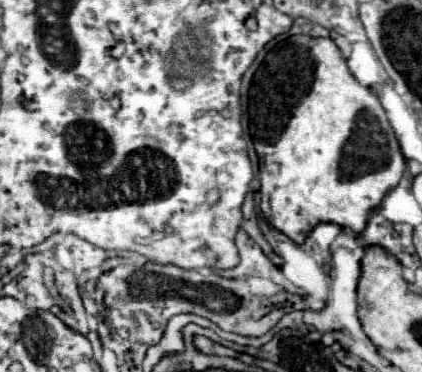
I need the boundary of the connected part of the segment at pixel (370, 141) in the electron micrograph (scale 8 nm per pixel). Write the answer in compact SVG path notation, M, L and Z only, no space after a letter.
M291 35L285 41L277 43L273 49L267 51L263 63L259 65L259 69L253 75L251 87L249 87L249 133L253 139L253 147L257 151L259 157L259 177L261 177L261 211L267 217L267 221L279 229L281 233L285 233L289 239L293 239L295 243L303 243L305 237L309 235L309 231L317 225L317 223L337 223L341 227L349 227L355 233L361 233L365 229L367 223L367 215L373 211L373 207L377 207L383 199L383 195L393 189L399 179L403 177L403 155L399 149L397 139L393 137L393 129L391 123L387 121L387 115L379 103L379 97L373 93L373 89L361 85L349 71L345 57L341 55L341 51L337 49L337 45L327 39L327 37L309 37L309 35Z

